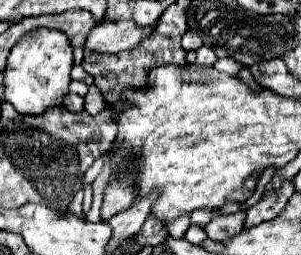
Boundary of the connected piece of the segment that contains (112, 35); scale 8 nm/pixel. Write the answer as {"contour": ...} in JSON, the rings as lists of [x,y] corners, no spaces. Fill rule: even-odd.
{"contour":[[[102,21],[88,31],[84,49],[96,53],[120,53],[136,47],[140,39],[146,37],[150,31],[152,25],[138,29],[132,21],[118,21],[118,23]]]}

